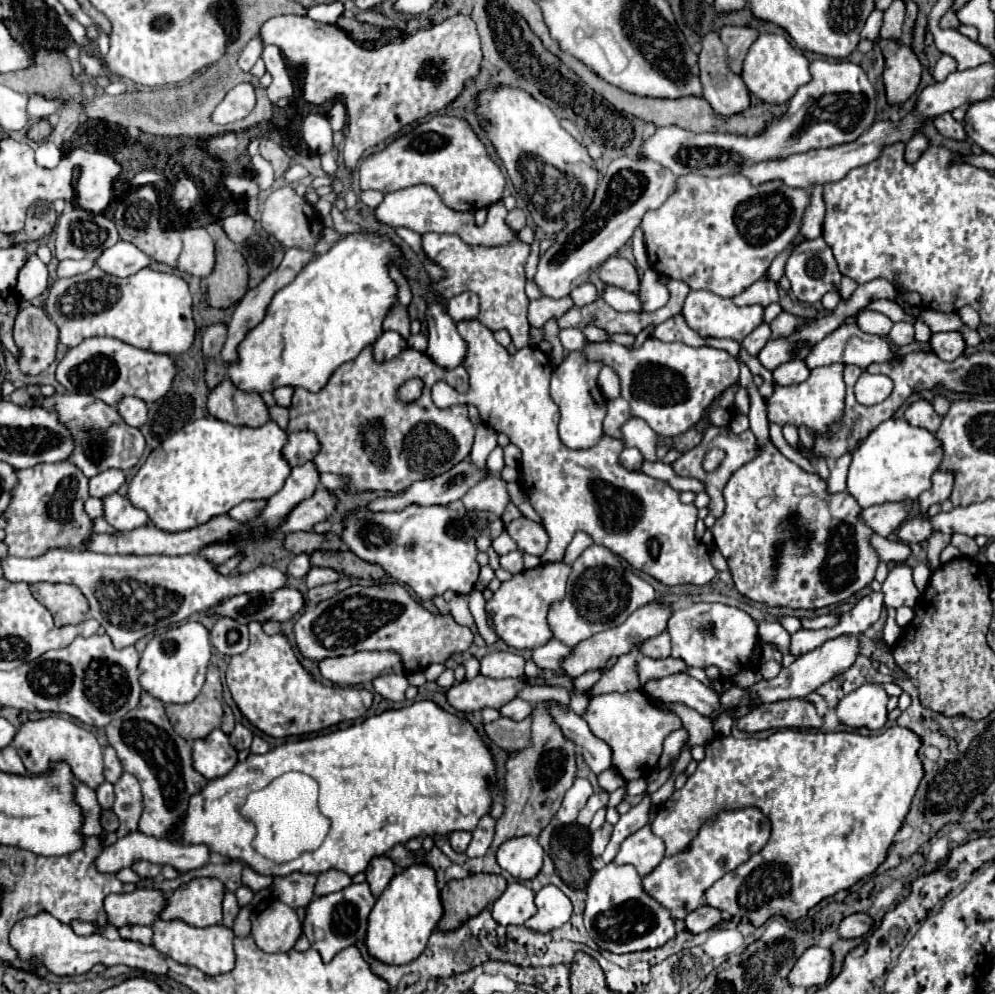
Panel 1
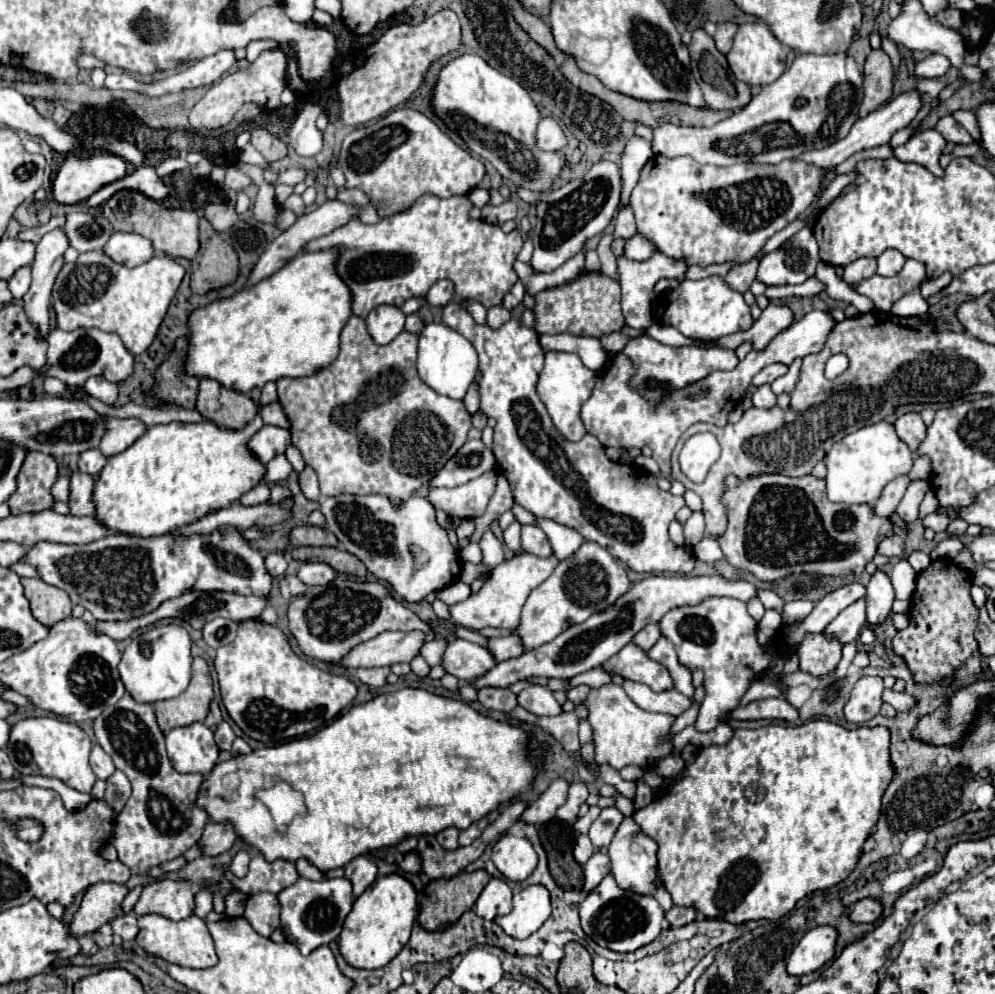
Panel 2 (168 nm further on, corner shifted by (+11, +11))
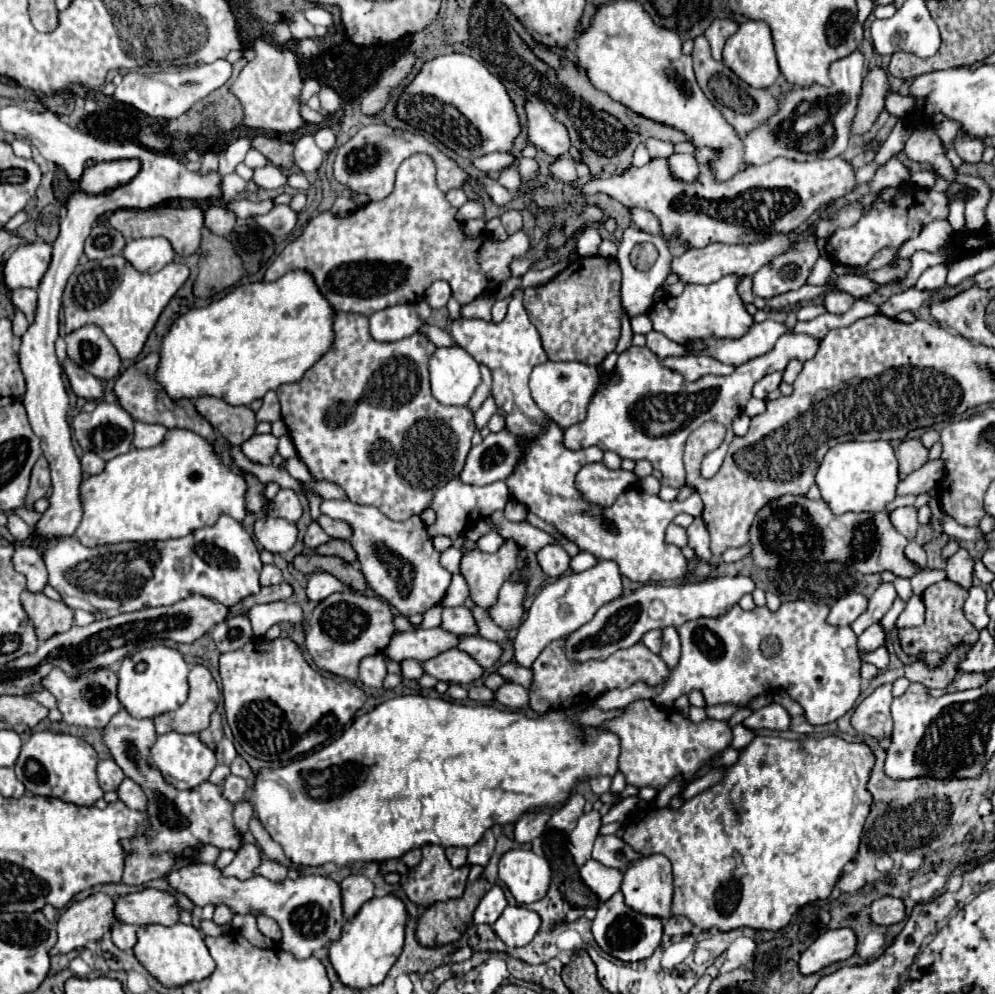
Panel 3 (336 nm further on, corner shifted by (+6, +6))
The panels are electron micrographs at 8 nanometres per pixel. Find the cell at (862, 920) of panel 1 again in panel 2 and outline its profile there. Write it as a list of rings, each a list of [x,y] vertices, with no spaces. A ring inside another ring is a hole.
[[[862,899],[854,903],[850,919],[856,923],[874,923],[882,915],[882,903],[878,899]]]

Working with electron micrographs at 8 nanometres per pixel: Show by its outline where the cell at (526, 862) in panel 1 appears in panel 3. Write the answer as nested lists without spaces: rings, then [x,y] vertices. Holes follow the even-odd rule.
[[[515,848],[501,856],[499,878],[519,904],[531,904],[545,896],[551,882],[551,868],[549,862],[533,850]]]

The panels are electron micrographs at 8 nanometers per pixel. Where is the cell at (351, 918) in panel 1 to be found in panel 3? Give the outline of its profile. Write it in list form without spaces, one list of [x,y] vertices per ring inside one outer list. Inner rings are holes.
[[[191,864],[177,872],[169,872],[167,880],[171,888],[187,894],[197,906],[225,904],[233,914],[265,914],[277,920],[283,932],[281,948],[291,952],[299,960],[309,958],[317,952],[327,954],[329,944],[341,938],[343,900],[339,884],[331,878],[299,876],[297,880],[287,878],[283,884],[275,884],[265,878],[251,878],[241,882],[237,878],[225,878],[213,864]]]

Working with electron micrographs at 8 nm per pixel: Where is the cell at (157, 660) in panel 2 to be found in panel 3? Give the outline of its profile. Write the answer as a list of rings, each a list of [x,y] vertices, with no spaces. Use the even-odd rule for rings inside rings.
[[[149,646],[133,656],[127,656],[119,668],[119,700],[123,708],[135,718],[155,718],[157,714],[171,712],[187,700],[189,692],[189,666],[183,654],[169,646]]]

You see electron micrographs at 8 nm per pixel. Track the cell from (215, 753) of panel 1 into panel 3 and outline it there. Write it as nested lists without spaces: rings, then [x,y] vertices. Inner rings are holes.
[[[169,732],[159,736],[151,748],[151,760],[161,770],[165,780],[179,790],[189,790],[199,786],[209,778],[211,770],[217,766],[215,752],[199,740],[199,734],[179,734],[179,732]]]

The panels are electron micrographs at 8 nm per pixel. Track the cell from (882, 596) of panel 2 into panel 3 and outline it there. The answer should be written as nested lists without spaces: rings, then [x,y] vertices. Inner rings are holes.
[[[877,622],[877,624],[871,624],[861,636],[859,636],[859,650],[861,652],[871,652],[871,650],[875,650],[875,648],[879,648],[879,646],[883,646],[885,644],[885,630],[881,628],[881,624]]]

